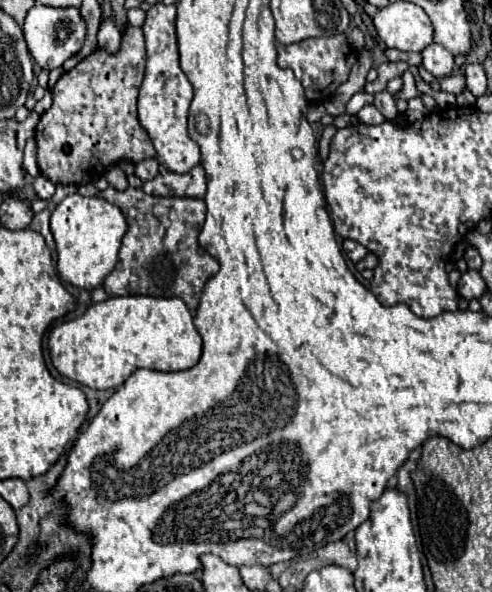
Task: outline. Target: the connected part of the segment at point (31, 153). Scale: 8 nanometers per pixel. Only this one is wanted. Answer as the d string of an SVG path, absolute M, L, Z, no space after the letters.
M29 139L29 143L25 145L23 167L25 167L25 171L29 175L33 175L33 177L39 175L39 167L37 167L37 143L35 143L35 139Z

